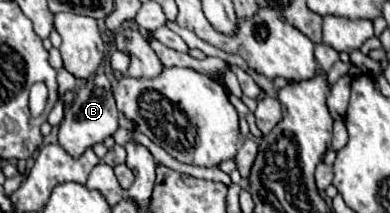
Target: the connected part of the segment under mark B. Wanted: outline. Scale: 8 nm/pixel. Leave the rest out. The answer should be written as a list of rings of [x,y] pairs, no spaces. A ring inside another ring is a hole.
[[[99,72],[93,78],[85,82],[85,88],[81,88],[73,100],[73,104],[65,110],[65,118],[59,126],[59,144],[69,152],[69,154],[83,154],[87,148],[91,148],[95,142],[103,142],[105,138],[113,136],[115,130],[119,128],[119,110],[115,106],[113,90],[111,90],[111,80]]]

